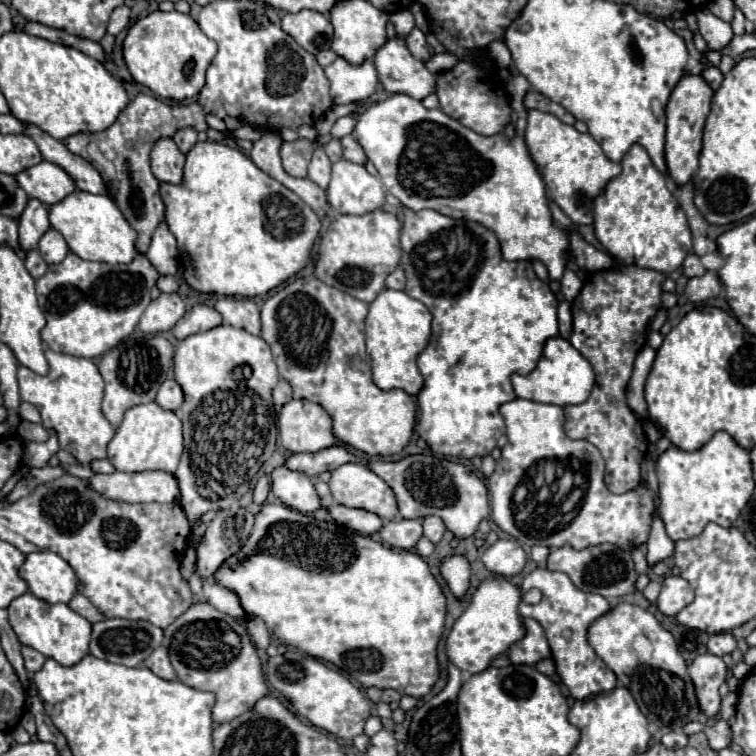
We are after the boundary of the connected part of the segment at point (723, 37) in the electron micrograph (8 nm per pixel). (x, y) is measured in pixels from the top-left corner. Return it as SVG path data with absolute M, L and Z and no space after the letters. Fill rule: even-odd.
M708 9L696 11L696 17L698 17L698 31L704 37L704 41L708 43L708 49L720 51L730 43L730 37L734 37L730 23L718 19Z

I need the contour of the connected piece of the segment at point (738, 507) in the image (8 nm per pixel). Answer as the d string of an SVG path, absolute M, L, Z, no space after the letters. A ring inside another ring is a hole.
M718 431L698 451L670 447L660 455L656 475L660 481L660 517L674 541L700 535L708 523L730 527L754 491L750 451L742 449L726 431Z

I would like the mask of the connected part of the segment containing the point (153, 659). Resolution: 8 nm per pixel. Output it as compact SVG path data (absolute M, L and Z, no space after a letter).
M166 647L154 649L154 653L144 661L144 665L146 665L152 673L156 673L158 677L162 677L162 679L176 679L176 673L174 673L174 669L172 669L172 665L170 665Z

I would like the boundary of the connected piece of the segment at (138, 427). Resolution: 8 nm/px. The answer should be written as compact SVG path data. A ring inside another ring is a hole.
M156 401L146 405L136 405L124 413L124 421L120 423L114 439L108 443L108 459L118 471L168 471L174 473L182 455L182 421L174 411L162 409Z

